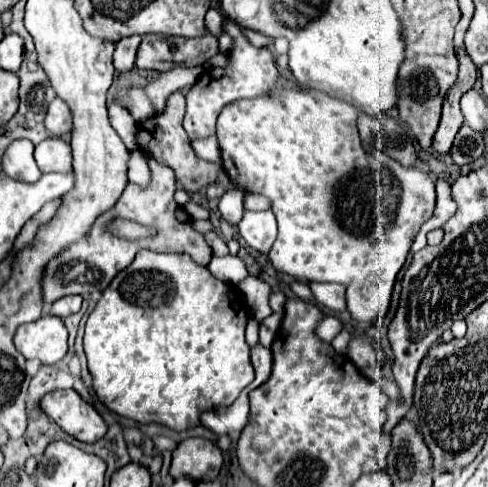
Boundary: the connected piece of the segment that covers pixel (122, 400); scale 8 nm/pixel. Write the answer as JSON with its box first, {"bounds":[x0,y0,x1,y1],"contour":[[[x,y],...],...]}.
{"bounds":[85,250,255,432],"contour":[[[141,250],[135,260],[121,270],[111,284],[107,286],[107,290],[103,292],[101,300],[97,302],[95,310],[89,314],[87,324],[85,324],[85,354],[87,354],[87,364],[89,364],[89,372],[93,376],[93,388],[99,396],[99,400],[113,412],[117,412],[119,416],[131,418],[135,422],[159,422],[165,424],[177,432],[193,428],[199,424],[199,414],[211,408],[219,408],[219,406],[229,406],[233,400],[237,400],[239,392],[255,378],[251,360],[249,360],[249,346],[245,342],[245,324],[249,320],[249,314],[245,310],[245,304],[241,300],[241,294],[237,288],[217,280],[207,268],[197,266],[187,254],[155,254],[151,250]]]}

